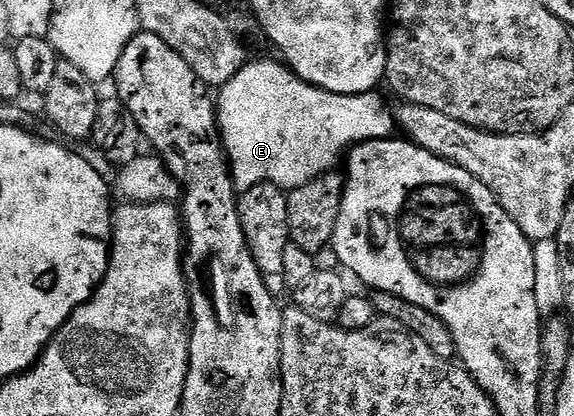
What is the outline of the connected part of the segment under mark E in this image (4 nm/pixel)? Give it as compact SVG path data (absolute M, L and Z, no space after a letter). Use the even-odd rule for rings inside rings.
M258 59L253 61L247 61L243 63L242 68L237 71L232 78L226 83L221 84L220 90L222 91L216 95L216 110L218 112L218 129L222 136L222 146L226 152L226 158L230 165L230 174L234 176L234 189L235 192L241 193L252 189L256 185L261 183L271 183L277 187L283 189L293 189L296 187L302 187L308 181L312 181L316 177L325 175L327 171L333 171L339 165L338 158L345 156L347 152L358 146L360 143L367 143L373 139L389 139L395 134L396 131L396 119L386 108L384 100L378 96L378 93L369 91L363 95L341 95L340 93L332 93L331 91L325 91L319 87L314 87L311 83L304 82L299 75L294 74L285 62L277 61L273 63L270 59Z

